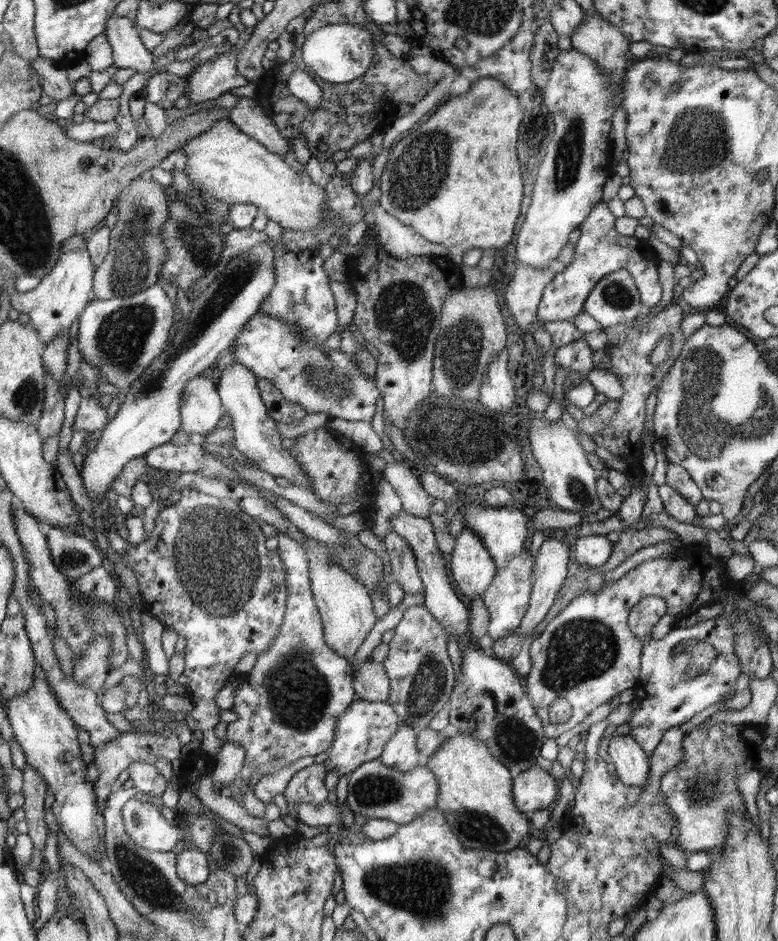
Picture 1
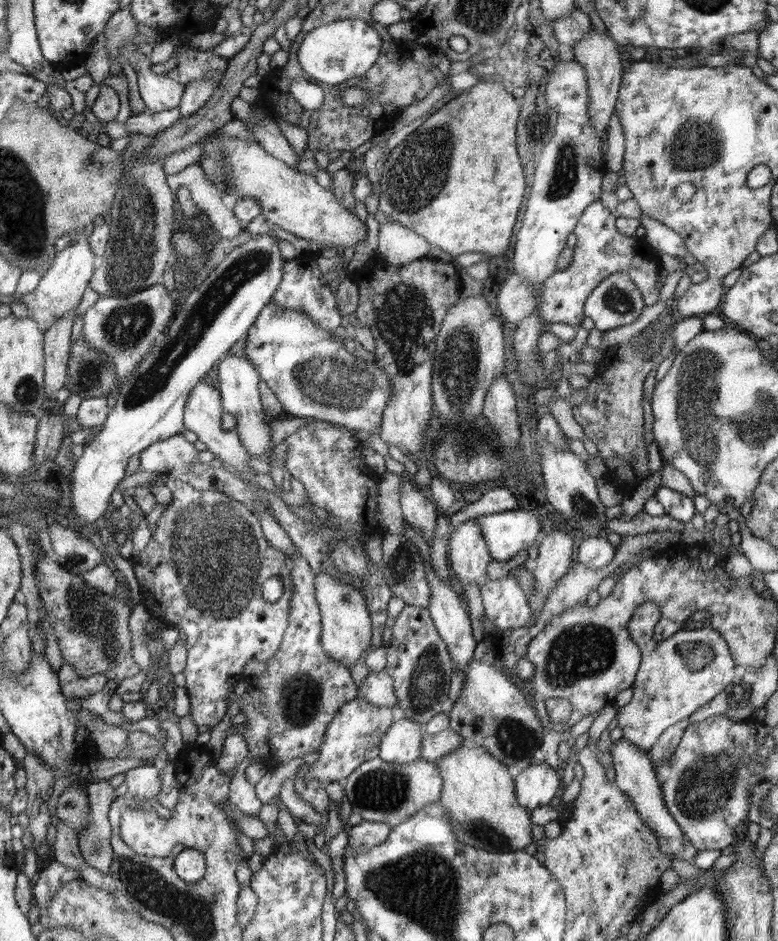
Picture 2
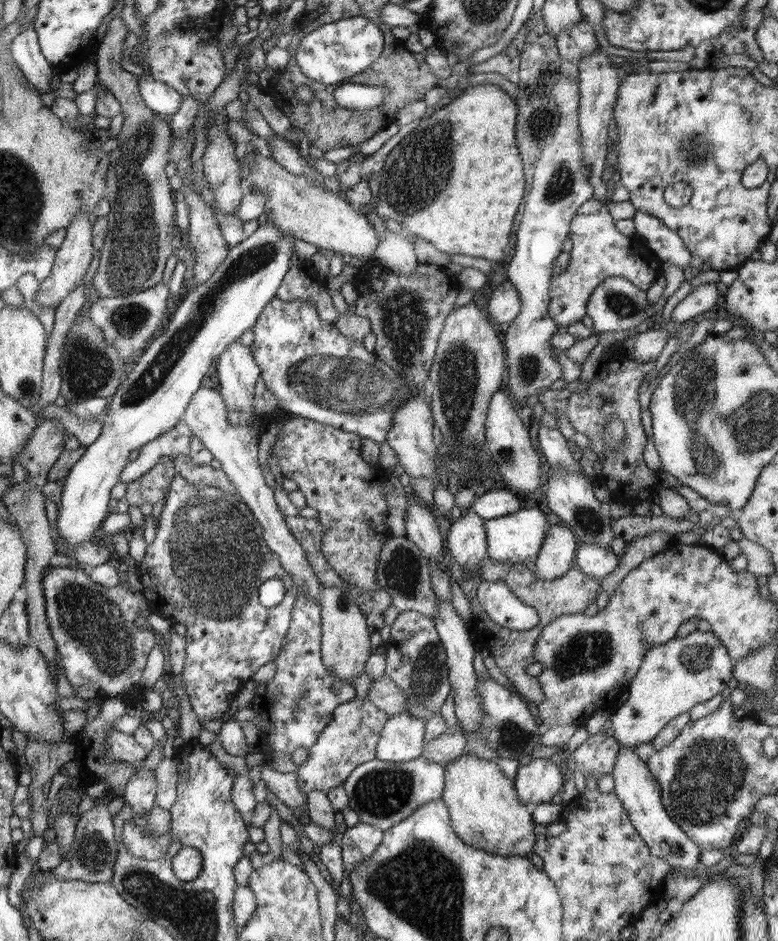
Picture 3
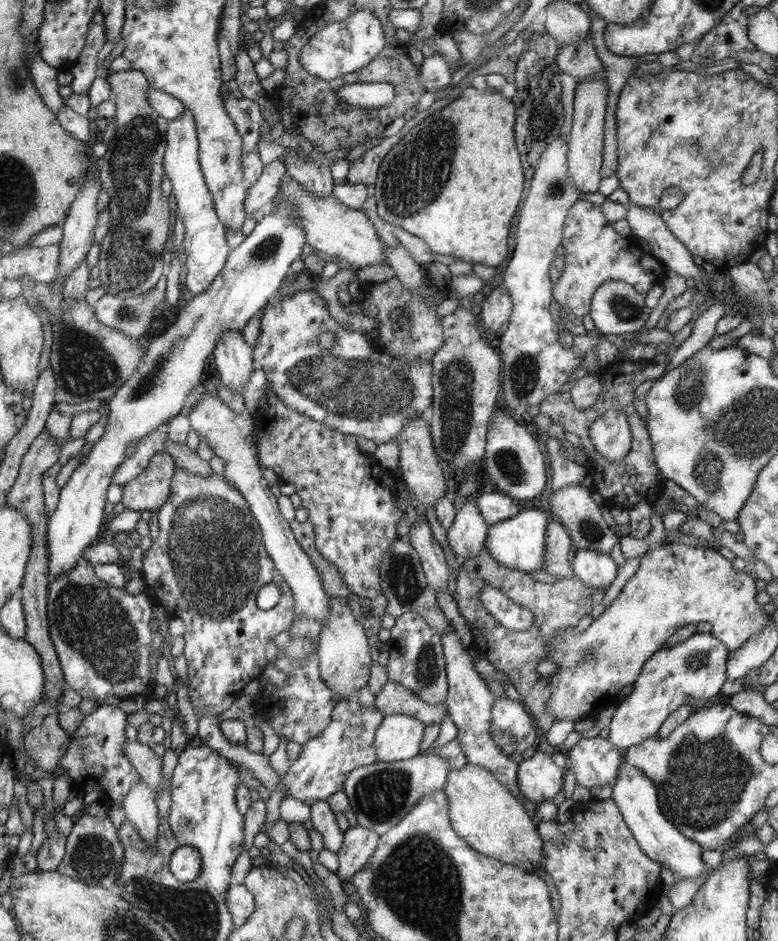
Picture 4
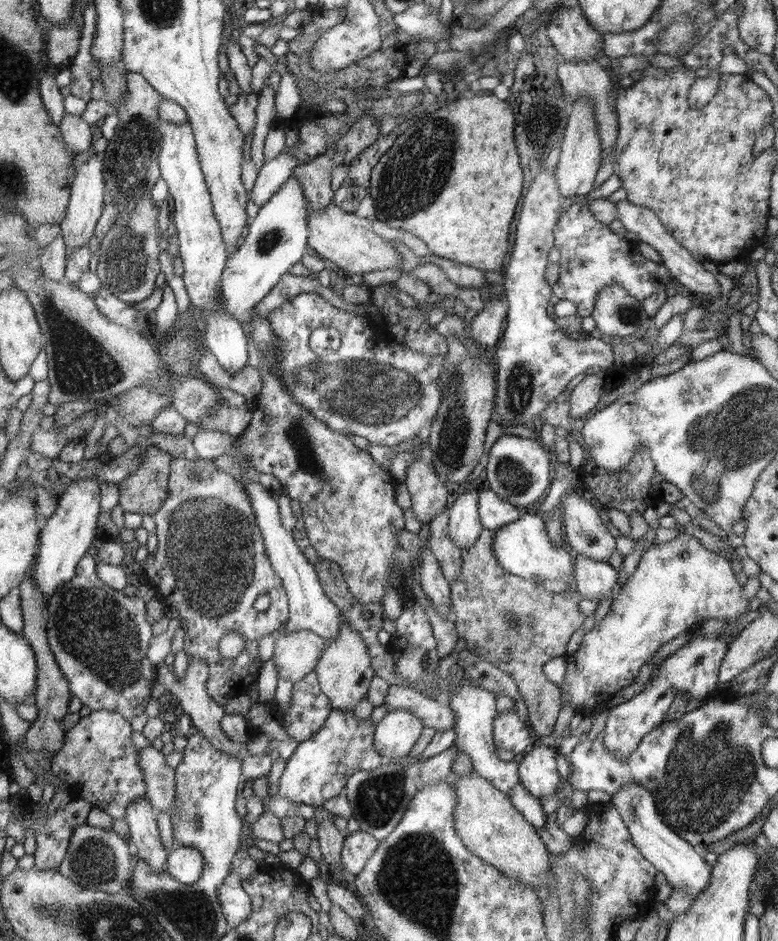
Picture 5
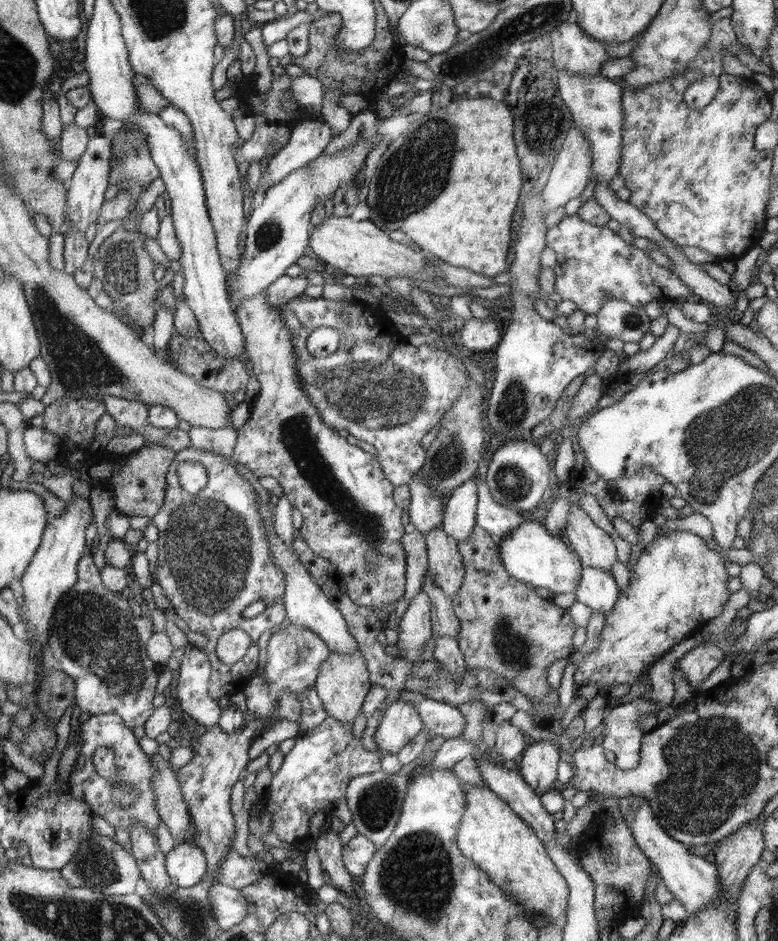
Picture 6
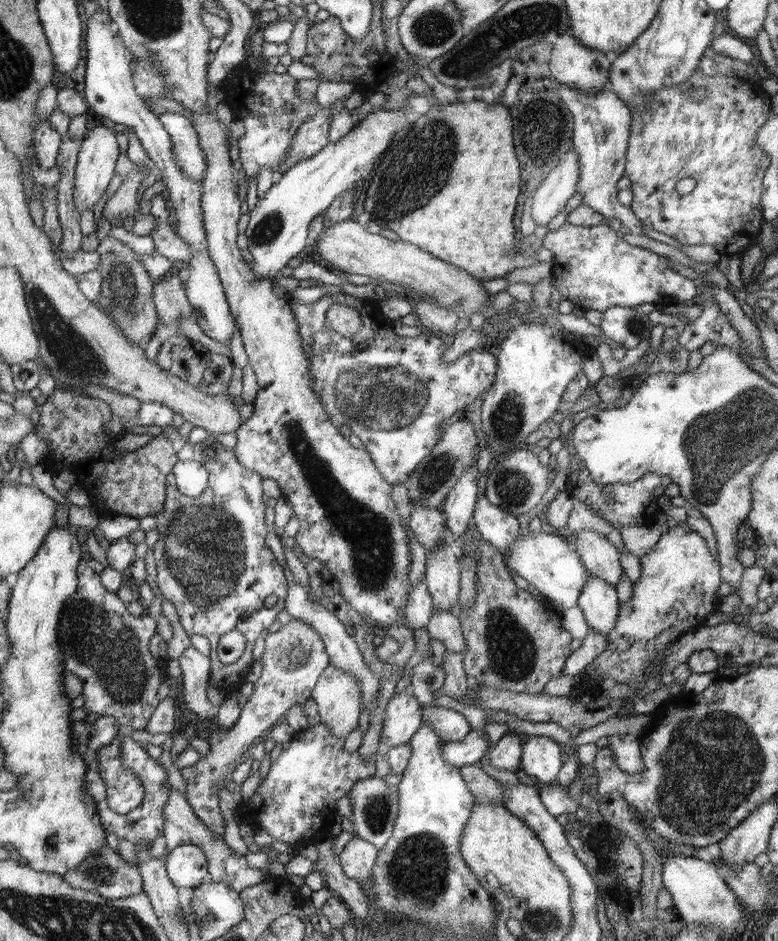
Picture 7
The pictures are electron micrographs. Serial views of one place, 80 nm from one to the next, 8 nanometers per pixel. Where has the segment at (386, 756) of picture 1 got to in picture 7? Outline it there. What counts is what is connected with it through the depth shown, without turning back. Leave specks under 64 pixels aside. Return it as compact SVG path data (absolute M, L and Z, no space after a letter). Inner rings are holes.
M410 688L394 695L385 708L385 719L379 738L382 753L400 744L408 743L419 731L422 717L420 702L414 698Z

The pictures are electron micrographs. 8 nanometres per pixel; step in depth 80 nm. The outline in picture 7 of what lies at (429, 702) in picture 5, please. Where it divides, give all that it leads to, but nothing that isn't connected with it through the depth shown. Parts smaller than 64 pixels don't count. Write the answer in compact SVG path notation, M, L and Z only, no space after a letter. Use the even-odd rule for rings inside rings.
M425 706L424 722L429 722L443 742L461 741L470 731L470 723L462 713L442 706Z

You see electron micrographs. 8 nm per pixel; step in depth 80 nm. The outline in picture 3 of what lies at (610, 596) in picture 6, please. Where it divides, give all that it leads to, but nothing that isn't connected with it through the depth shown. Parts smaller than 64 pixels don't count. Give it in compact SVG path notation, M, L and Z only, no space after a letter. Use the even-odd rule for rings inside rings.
M582 543L577 548L574 566L595 579L608 576L619 563L619 557L608 545Z

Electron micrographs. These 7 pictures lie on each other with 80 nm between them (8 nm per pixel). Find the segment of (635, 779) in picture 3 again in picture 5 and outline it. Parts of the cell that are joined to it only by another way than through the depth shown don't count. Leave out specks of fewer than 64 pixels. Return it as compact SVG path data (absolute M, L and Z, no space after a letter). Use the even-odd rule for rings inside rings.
M634 781L623 784L620 792L614 793L611 805L618 810L622 821L626 824L631 840L638 847L640 853L658 872L662 872L674 889L682 889L694 900L709 883L712 867L704 861L698 848L693 847L680 838L672 828L664 822L654 804L654 796L648 792L644 785Z

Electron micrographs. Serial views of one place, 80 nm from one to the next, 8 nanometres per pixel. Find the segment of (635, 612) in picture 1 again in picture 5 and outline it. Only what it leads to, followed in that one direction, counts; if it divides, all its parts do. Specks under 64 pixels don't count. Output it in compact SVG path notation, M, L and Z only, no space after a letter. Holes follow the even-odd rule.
M699 636L697 643L695 641L690 640L688 645L682 645L677 651L662 660L653 670L646 688L638 695L609 709L603 743L623 761L640 744L644 736L652 730L656 730L664 722L675 699L671 689L678 693L688 692L693 703L696 703L707 699L718 688L719 668L728 645L717 636L709 638Z

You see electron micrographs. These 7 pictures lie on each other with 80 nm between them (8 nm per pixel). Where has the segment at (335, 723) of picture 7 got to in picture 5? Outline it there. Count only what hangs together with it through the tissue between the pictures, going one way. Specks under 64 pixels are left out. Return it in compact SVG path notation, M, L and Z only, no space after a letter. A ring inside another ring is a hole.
M342 614L339 633L335 639L327 642L323 655L318 659L315 671L325 695L329 696L333 710L352 711L367 696L374 672L366 643L360 632L344 618Z

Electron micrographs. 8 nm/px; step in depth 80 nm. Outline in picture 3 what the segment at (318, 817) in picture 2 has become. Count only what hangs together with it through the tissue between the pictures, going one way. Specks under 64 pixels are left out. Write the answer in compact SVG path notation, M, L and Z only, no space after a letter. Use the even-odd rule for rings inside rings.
M265 762L260 781L264 781L268 791L275 794L280 801L292 809L294 815L300 809L307 809L307 799L304 798L298 788L297 774L295 772L278 772Z

